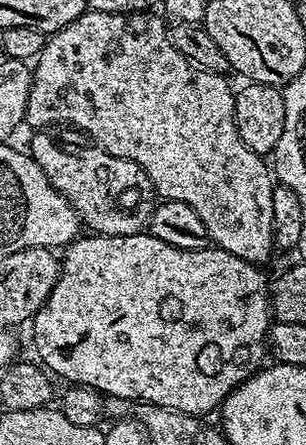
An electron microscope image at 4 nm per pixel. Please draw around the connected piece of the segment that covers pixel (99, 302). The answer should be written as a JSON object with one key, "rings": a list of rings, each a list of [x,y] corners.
{"rings":[[[150,233],[142,235],[96,235],[84,234],[68,243],[61,255],[59,280],[53,287],[53,293],[41,305],[41,309],[34,317],[35,351],[38,362],[52,376],[60,375],[71,385],[94,387],[100,395],[113,395],[122,399],[152,403],[165,406],[181,413],[207,417],[207,414],[222,407],[227,394],[235,387],[241,386],[249,376],[264,366],[263,347],[268,330],[273,322],[271,314],[271,300],[269,298],[269,275],[263,272],[262,266],[250,263],[244,259],[235,259],[233,253],[220,252],[209,245],[204,251],[190,251],[177,249],[173,245],[165,245],[165,241],[157,241]]]}

